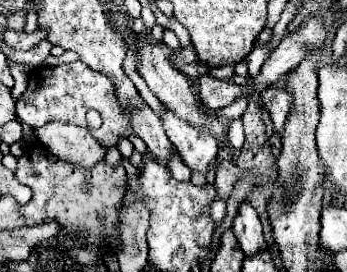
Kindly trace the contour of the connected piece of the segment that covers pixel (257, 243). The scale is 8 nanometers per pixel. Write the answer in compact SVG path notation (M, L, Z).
M241 203L233 219L233 233L245 255L255 255L257 251L265 249L261 221L257 217L257 211L249 203Z

